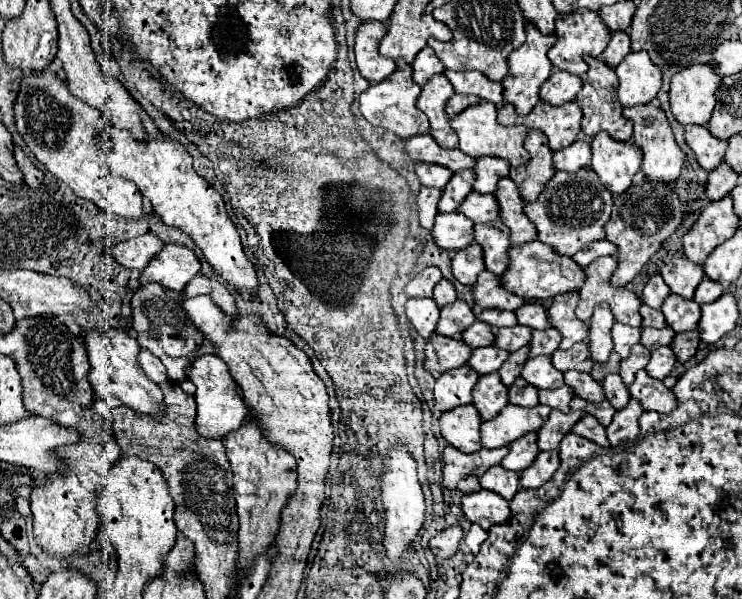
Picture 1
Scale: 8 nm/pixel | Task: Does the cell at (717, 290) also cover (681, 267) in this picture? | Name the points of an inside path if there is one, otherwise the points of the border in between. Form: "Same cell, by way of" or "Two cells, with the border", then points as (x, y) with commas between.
Two cells, with the border (693, 299), (695, 289), (697, 289), (697, 287), (701, 284), (701, 281), (703, 281), (703, 279), (706, 276)

